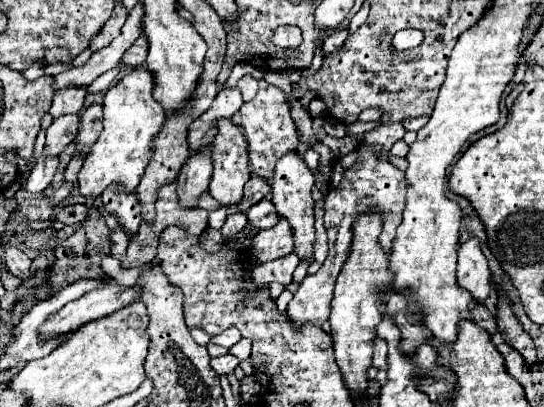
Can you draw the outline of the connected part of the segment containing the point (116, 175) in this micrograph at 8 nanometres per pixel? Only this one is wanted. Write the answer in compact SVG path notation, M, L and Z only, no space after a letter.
M140 65L106 91L106 95L104 95L104 131L102 131L100 139L94 143L94 147L90 149L88 157L84 159L82 169L78 173L80 195L98 197L102 193L102 189L108 187L110 183L122 183L126 187L126 191L134 191L138 187L142 173L146 169L146 161L150 161L150 145L152 145L154 137L158 135L158 129L162 129L162 123L166 121L166 113L154 101L152 89L154 89L154 75L146 67Z

